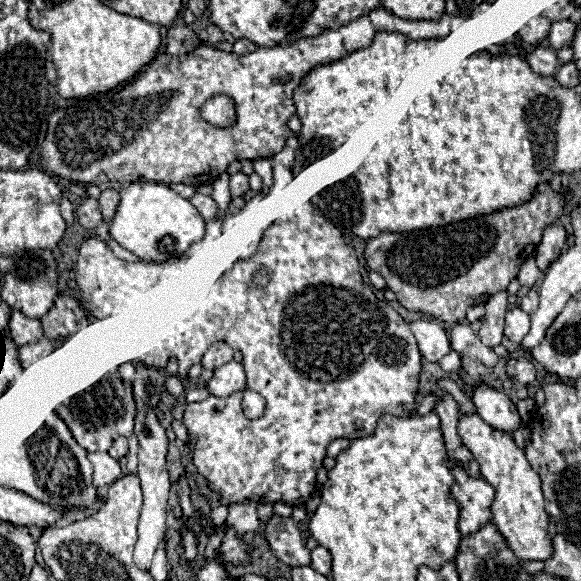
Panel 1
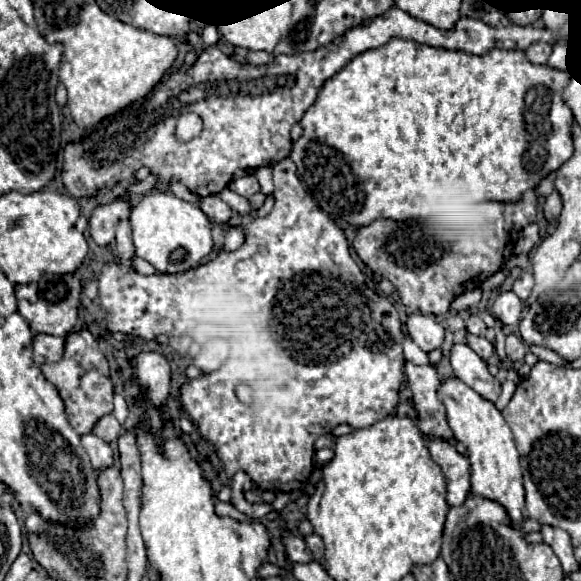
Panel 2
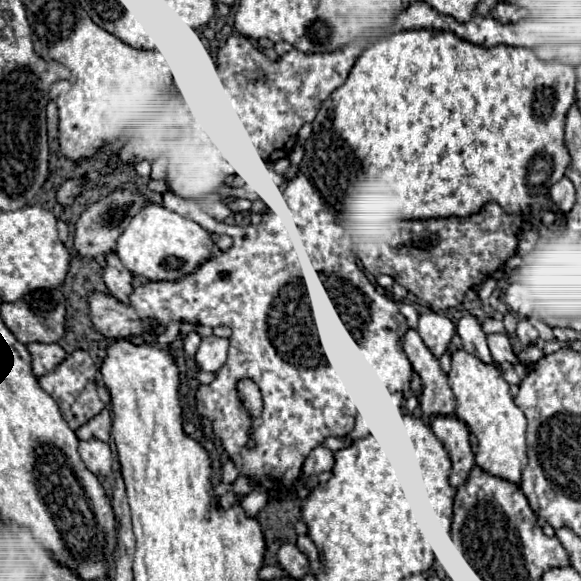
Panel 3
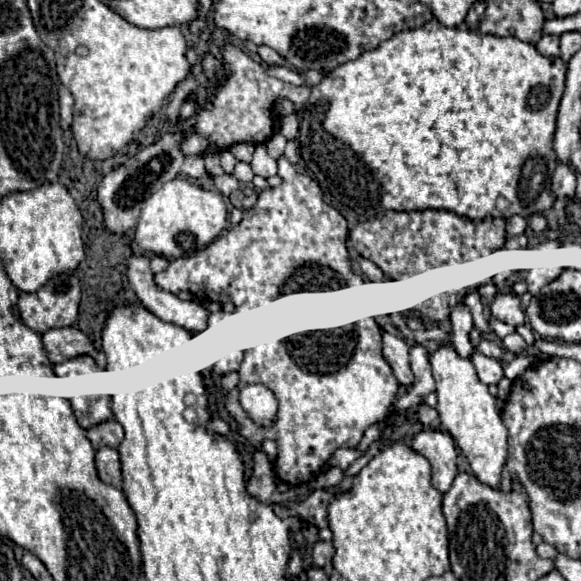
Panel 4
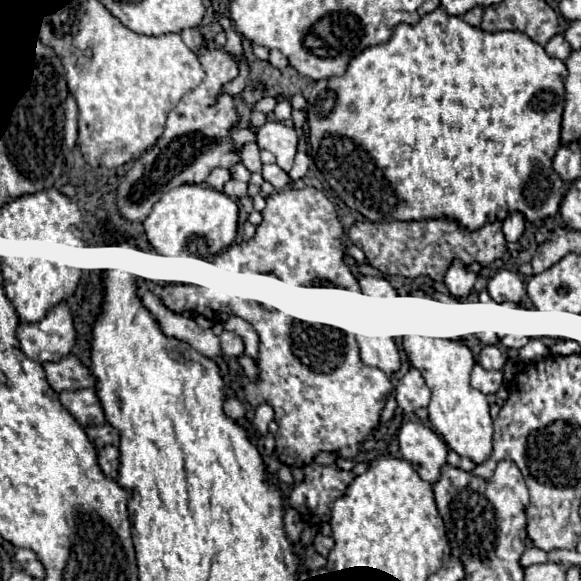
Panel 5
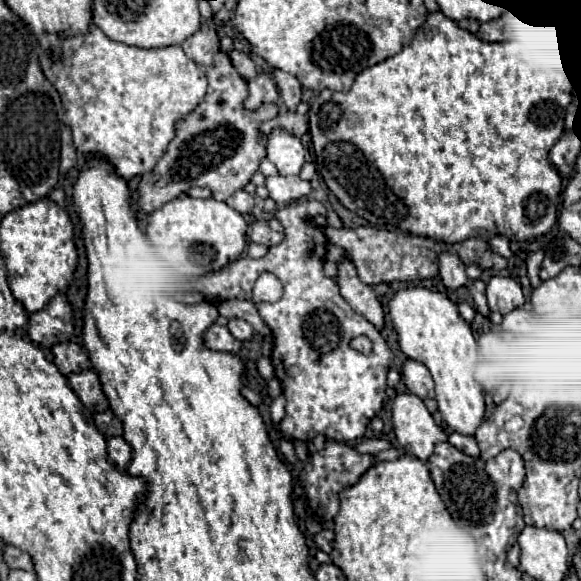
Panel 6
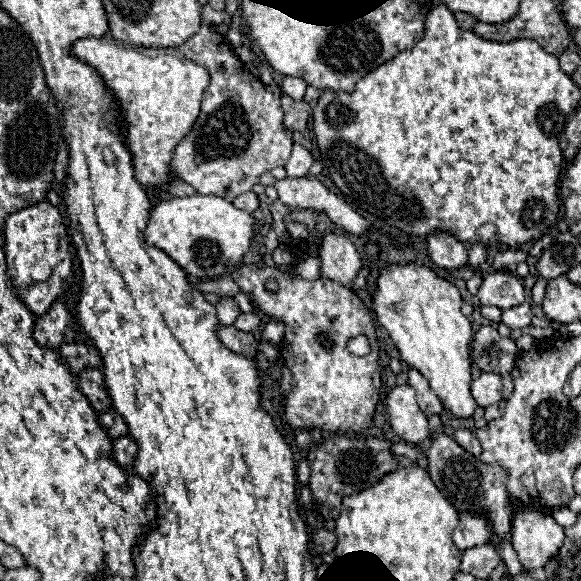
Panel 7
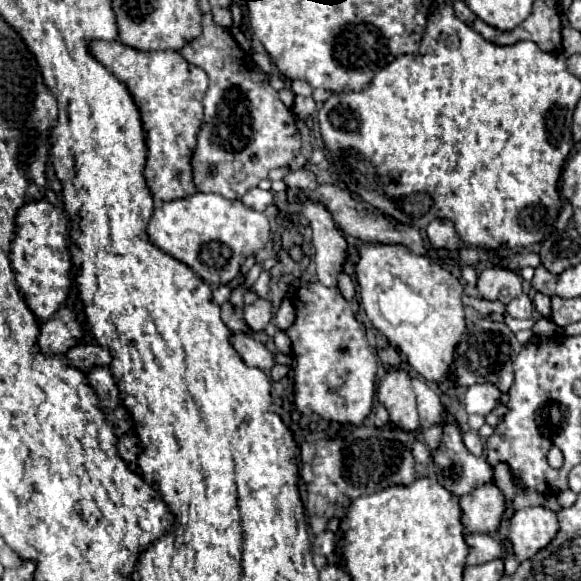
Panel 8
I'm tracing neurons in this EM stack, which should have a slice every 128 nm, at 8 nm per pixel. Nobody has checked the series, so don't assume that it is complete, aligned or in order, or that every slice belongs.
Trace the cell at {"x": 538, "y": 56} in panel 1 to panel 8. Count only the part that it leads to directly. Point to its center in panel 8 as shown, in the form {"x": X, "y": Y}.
{"x": 578, "y": 64}

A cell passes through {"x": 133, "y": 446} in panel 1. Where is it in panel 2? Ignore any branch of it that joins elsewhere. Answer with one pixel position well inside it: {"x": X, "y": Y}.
{"x": 121, "y": 411}

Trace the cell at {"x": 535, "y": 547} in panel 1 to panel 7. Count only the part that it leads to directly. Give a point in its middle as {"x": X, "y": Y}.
{"x": 423, "y": 314}

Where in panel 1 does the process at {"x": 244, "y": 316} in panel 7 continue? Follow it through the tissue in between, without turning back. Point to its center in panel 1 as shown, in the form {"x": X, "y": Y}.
{"x": 230, "y": 378}

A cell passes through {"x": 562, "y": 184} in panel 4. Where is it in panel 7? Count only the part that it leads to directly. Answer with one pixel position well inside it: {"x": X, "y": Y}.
{"x": 577, "y": 132}

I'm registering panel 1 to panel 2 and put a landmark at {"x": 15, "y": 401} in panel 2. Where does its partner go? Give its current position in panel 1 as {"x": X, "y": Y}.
{"x": 2, "y": 384}

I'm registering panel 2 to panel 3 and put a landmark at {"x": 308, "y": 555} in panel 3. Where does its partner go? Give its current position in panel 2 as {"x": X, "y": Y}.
{"x": 319, "y": 548}

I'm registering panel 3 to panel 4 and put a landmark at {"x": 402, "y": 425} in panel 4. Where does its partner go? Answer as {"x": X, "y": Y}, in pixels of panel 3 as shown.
{"x": 413, "y": 402}

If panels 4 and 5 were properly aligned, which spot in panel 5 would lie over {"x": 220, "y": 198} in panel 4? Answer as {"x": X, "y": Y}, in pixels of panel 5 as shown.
{"x": 226, "y": 204}

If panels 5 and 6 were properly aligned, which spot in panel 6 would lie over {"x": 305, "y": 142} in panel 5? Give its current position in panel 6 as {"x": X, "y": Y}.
{"x": 303, "y": 153}

